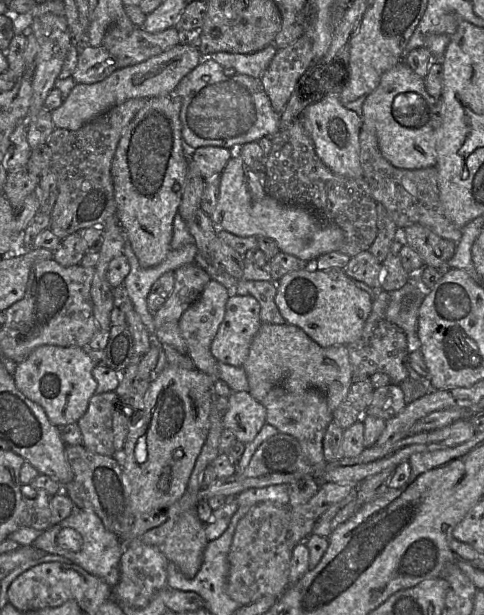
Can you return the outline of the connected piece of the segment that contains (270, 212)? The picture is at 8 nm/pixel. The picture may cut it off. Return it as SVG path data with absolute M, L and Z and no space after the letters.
M233 149L233 150L235 150L234 155L231 157L231 159L226 164L225 168L223 169L223 171L219 175L220 185L219 185L219 194L218 194L218 198L217 198L217 203L215 205L215 208L212 212L212 214L210 215L210 219L211 219L212 223L216 226L217 229L226 230L226 231L228 231L234 235L240 236L240 237L250 237L250 236L260 236L260 235L269 237L276 242L276 244L281 252L293 255L305 262L314 262L318 257L320 257L321 255L324 255L326 253L330 253L330 252L334 252L334 251L339 252L340 246L342 245L342 242L344 241L344 234L343 234L343 231L335 224L330 224L328 222L321 222L315 213L313 213L305 208L302 208L302 207L282 204L267 194L261 200L253 200L249 191L248 191L248 188L247 188L247 182L246 182L246 168L247 167L244 165L240 156L236 153L237 149Z

